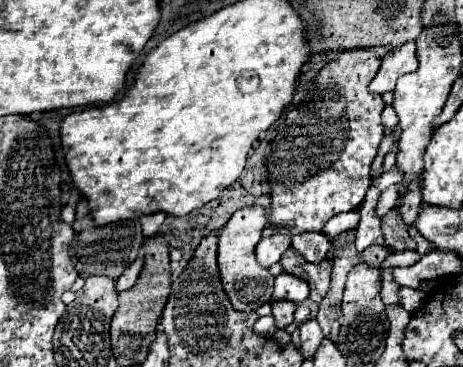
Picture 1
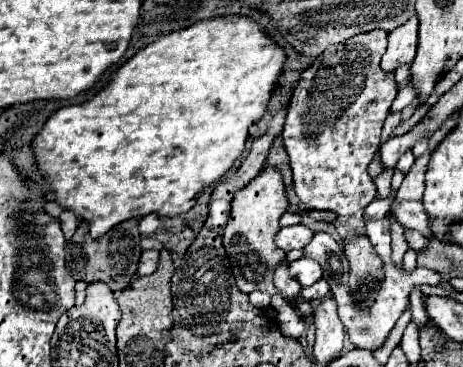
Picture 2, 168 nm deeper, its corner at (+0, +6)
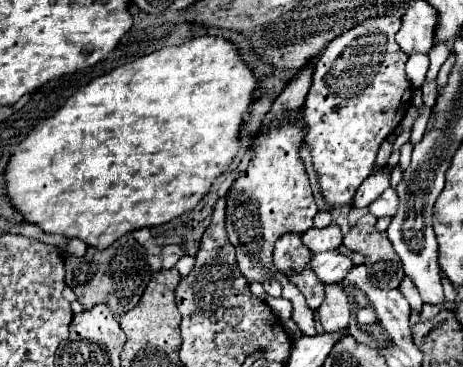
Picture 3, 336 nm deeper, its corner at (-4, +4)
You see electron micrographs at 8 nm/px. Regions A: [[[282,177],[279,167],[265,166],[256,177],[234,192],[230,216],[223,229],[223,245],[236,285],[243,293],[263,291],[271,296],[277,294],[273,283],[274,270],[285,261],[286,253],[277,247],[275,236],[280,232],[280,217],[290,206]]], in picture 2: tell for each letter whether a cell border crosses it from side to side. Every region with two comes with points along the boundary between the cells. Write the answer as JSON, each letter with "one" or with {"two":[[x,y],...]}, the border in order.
{"A":"one"}

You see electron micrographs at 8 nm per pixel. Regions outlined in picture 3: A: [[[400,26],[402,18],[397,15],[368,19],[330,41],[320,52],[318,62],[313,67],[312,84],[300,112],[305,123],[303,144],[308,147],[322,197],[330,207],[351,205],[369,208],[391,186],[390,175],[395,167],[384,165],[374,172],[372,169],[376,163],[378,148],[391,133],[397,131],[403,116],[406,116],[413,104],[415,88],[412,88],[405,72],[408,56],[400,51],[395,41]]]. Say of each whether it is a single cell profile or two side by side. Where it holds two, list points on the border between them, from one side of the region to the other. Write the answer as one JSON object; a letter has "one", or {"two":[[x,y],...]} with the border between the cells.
{"A":{"two":[[372,172],[355,190],[353,205]]}}

